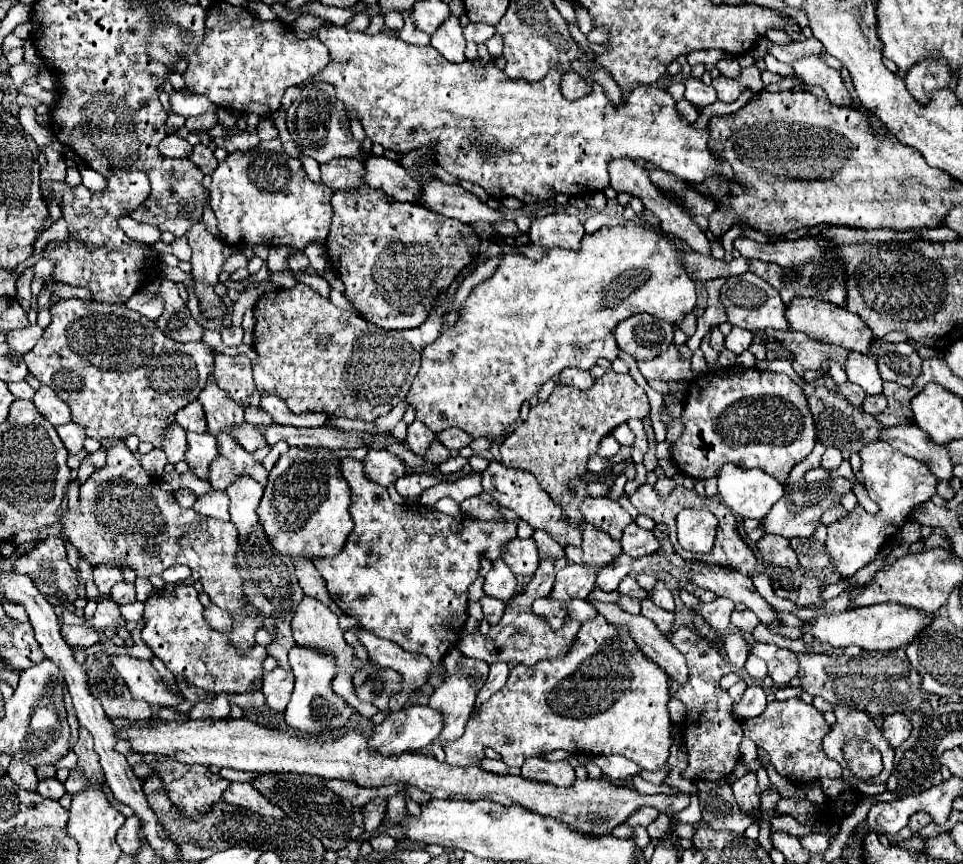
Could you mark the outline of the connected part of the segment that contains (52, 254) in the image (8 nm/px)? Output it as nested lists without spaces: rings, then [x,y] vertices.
[[[119,171],[119,175],[113,175],[107,181],[109,187],[103,193],[93,193],[83,185],[71,189],[65,181],[45,183],[41,187],[43,197],[53,197],[59,201],[63,217],[69,225],[69,243],[59,243],[45,249],[45,257],[57,263],[53,277],[59,283],[87,287],[95,301],[125,303],[145,279],[153,277],[155,267],[145,259],[149,247],[129,239],[117,225],[117,219],[143,203],[143,199],[149,195],[149,183],[143,171]]]

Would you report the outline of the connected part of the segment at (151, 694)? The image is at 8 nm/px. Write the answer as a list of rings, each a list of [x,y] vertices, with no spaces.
[[[109,655],[109,661],[125,679],[135,699],[143,699],[157,707],[181,703],[181,699],[175,693],[171,693],[171,689],[163,683],[151,661],[141,661],[131,655]]]

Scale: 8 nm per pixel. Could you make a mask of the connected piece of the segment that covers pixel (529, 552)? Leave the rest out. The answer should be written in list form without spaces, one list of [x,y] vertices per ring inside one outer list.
[[[511,539],[503,545],[501,559],[515,575],[533,575],[539,565],[539,555],[533,539]]]

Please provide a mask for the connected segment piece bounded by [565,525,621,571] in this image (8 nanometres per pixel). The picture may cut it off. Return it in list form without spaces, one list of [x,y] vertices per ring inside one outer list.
[[[585,525],[583,543],[579,547],[567,545],[565,553],[569,561],[597,571],[611,565],[617,559],[617,555],[621,555],[621,547],[617,541],[603,535],[603,531],[595,531],[595,527]]]

